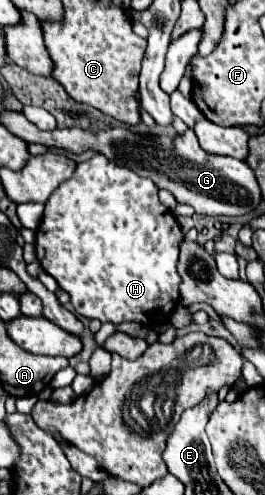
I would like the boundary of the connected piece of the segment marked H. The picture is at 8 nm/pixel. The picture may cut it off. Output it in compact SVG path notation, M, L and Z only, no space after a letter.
M95 154L91 160L81 162L75 176L49 196L35 234L35 252L43 270L69 292L75 314L115 324L135 320L155 328L167 322L169 314L179 304L181 276L177 272L177 262L181 240L181 226L169 208L159 202L155 184L131 172L127 166L111 164L103 154Z

